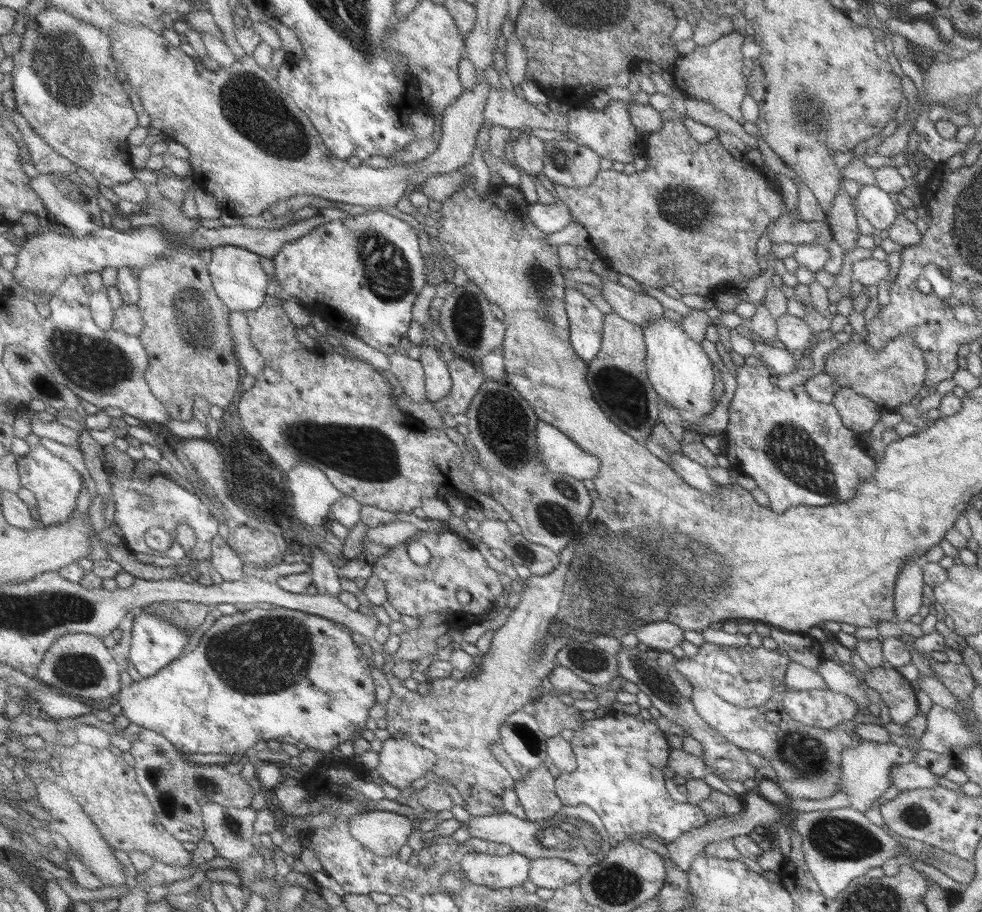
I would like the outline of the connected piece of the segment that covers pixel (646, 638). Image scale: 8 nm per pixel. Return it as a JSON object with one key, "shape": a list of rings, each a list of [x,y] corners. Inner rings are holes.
{"shape":[[[666,621],[645,624],[634,633],[639,642],[659,652],[670,651],[684,640],[683,630],[677,624]]]}

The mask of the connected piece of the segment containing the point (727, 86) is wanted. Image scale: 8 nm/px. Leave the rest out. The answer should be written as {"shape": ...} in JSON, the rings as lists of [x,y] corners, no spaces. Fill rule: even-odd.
{"shape":[[[732,31],[714,40],[712,44],[695,46],[693,52],[676,58],[668,76],[670,82],[676,84],[686,98],[706,101],[744,125],[746,121],[740,112],[740,106],[746,94],[749,94],[747,79],[743,75],[744,57],[740,51],[744,42],[745,33]]]}

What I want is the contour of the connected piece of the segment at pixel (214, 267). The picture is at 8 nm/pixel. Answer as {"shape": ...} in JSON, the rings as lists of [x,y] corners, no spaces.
{"shape":[[[222,246],[213,250],[213,262],[209,266],[218,296],[233,310],[257,311],[266,304],[271,286],[270,276],[262,266],[262,256],[250,249]]]}

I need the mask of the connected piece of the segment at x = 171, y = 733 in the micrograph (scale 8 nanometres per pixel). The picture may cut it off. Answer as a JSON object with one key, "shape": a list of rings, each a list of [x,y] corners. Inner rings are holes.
{"shape":[[[257,606],[249,607],[246,611],[237,611],[231,615],[223,615],[207,630],[200,644],[193,651],[186,651],[178,660],[169,664],[164,671],[156,676],[144,678],[141,682],[134,682],[131,686],[124,688],[117,700],[122,706],[122,714],[132,723],[139,725],[142,729],[150,729],[166,736],[184,754],[224,754],[234,756],[244,755],[250,748],[254,749],[256,744],[273,739],[290,739],[298,745],[307,745],[310,749],[332,753],[341,744],[355,741],[365,735],[370,720],[370,712],[376,706],[376,680],[372,666],[360,648],[360,644],[354,640],[352,629],[345,624],[338,623],[329,617],[313,615],[307,612],[294,611],[282,607],[273,607],[265,610]]]}

